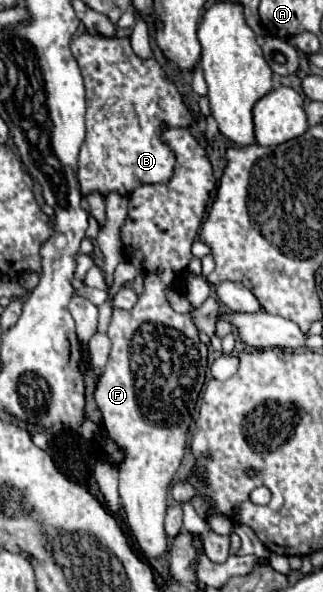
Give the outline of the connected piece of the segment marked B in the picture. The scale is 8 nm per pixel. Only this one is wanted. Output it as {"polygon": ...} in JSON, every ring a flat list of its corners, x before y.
{"polygon":[[83,33,73,37,71,53,79,63,81,75,85,79,87,89,87,135,79,151,79,185,81,193,99,191,101,195,109,191,117,191,121,195,129,195,135,187,143,183,165,183,175,165,175,155,171,149,159,139,159,125,165,123,169,127,189,127,191,113,183,103,177,87,165,77,165,71,155,59,139,59,129,45,129,39,115,39,103,35]]}

